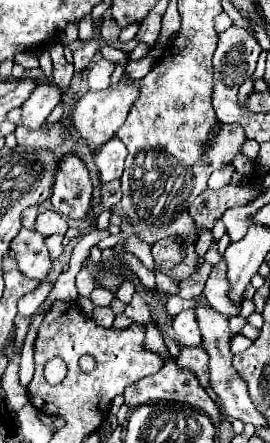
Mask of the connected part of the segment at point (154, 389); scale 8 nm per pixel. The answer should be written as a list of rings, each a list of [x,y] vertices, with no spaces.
[[[165,360],[163,370],[151,378],[143,378],[123,392],[125,406],[137,408],[155,400],[185,400],[189,406],[205,412],[213,422],[221,422],[221,412],[215,400],[199,386],[191,372],[183,372],[175,366],[175,360]]]

